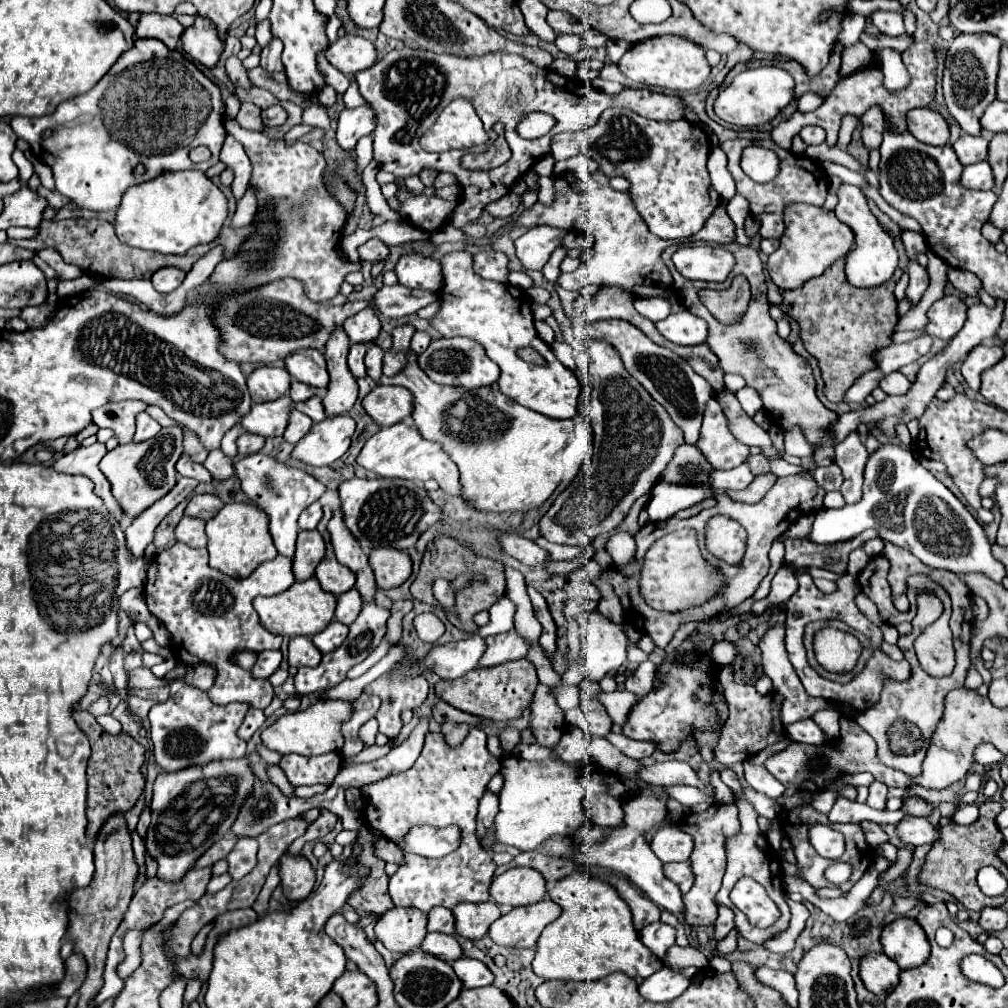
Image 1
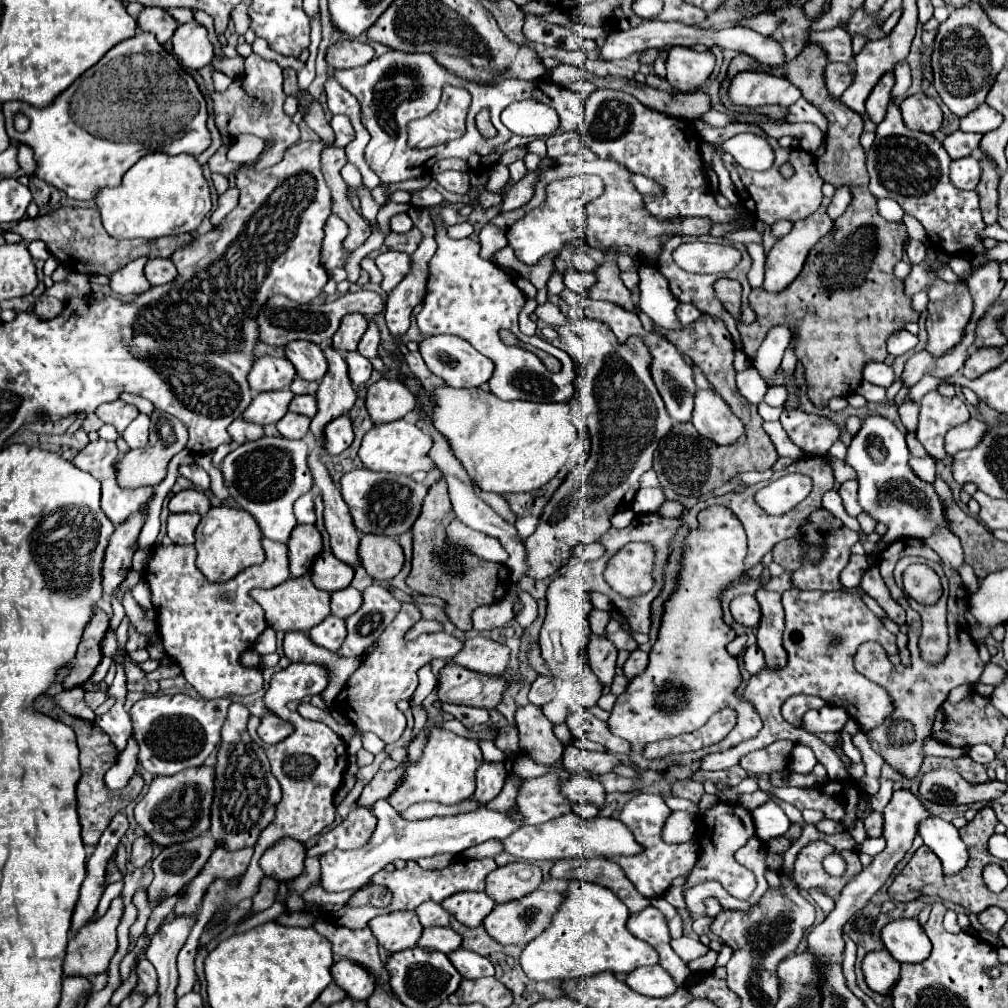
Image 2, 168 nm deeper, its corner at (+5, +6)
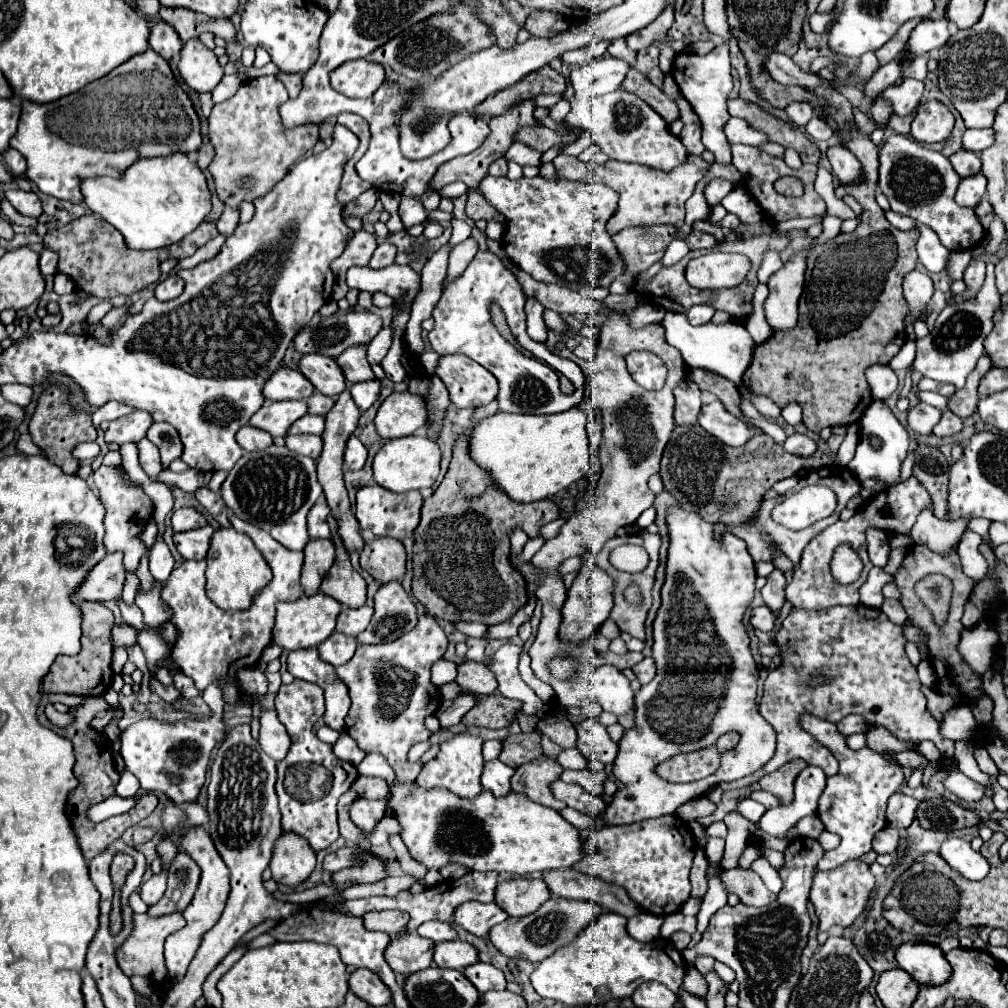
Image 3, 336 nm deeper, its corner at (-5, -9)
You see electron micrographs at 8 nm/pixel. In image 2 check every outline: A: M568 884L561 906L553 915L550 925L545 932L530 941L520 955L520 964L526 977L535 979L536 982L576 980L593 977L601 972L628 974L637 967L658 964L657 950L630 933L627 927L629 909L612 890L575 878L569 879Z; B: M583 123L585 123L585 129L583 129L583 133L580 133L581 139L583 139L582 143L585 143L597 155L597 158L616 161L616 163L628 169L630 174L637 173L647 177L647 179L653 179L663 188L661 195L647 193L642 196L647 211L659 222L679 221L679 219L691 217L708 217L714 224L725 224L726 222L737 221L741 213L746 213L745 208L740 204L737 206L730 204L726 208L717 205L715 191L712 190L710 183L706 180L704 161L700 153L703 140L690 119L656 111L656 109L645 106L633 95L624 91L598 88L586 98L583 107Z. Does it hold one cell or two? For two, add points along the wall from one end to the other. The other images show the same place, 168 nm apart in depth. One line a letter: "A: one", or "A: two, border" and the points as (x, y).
A: one
B: one

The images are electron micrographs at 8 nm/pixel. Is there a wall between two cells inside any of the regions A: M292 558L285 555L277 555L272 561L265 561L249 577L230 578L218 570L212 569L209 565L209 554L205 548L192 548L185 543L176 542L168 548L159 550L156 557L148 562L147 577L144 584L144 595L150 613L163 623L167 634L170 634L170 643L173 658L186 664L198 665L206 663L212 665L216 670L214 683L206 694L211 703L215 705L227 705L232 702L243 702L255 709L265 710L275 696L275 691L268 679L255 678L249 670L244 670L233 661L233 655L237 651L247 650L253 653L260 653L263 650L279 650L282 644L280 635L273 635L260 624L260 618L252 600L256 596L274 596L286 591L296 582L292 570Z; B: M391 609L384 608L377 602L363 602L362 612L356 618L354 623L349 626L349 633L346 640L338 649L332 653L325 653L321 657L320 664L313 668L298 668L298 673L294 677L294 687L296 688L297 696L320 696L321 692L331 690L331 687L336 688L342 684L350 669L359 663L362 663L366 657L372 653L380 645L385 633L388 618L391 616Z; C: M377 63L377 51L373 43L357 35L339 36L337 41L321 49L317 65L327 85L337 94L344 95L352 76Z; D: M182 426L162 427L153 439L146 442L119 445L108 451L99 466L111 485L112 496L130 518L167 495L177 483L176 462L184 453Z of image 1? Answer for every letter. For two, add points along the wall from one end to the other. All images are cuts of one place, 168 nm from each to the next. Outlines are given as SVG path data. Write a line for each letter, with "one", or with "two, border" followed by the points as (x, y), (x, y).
A: one
B: one
C: two, border (325, 48), (324, 56), (334, 66), (351, 76)
D: one

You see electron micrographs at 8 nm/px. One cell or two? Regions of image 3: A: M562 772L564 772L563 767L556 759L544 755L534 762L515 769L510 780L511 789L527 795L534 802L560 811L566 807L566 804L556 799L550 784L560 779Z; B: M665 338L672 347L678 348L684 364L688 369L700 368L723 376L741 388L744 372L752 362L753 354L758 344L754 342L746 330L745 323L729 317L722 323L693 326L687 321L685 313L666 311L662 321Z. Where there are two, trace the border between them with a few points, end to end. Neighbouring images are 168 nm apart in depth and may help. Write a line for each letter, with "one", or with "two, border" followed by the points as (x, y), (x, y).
A: one
B: one

